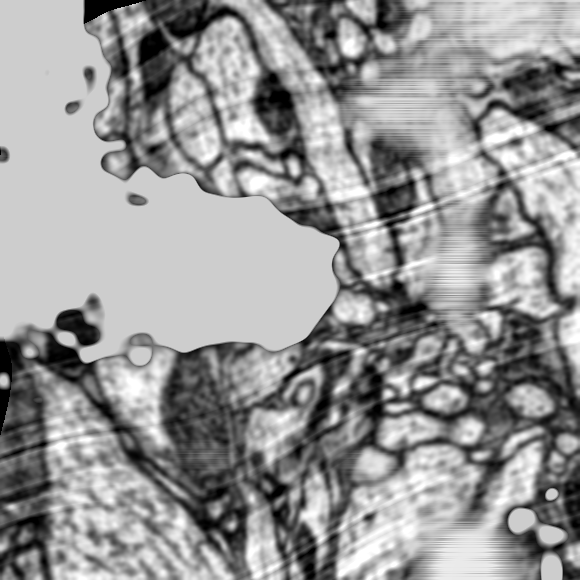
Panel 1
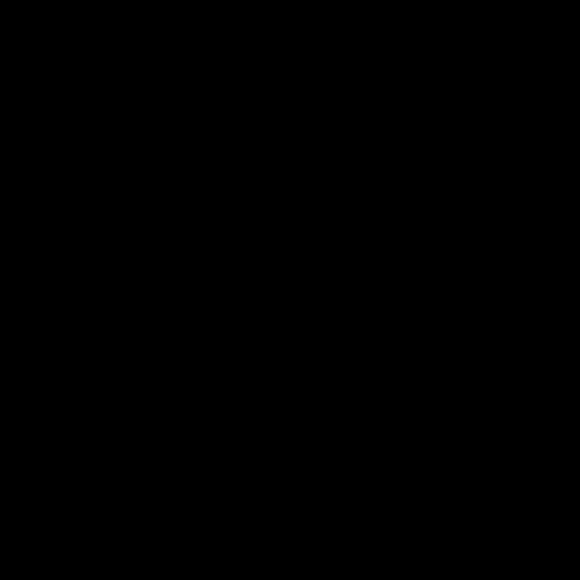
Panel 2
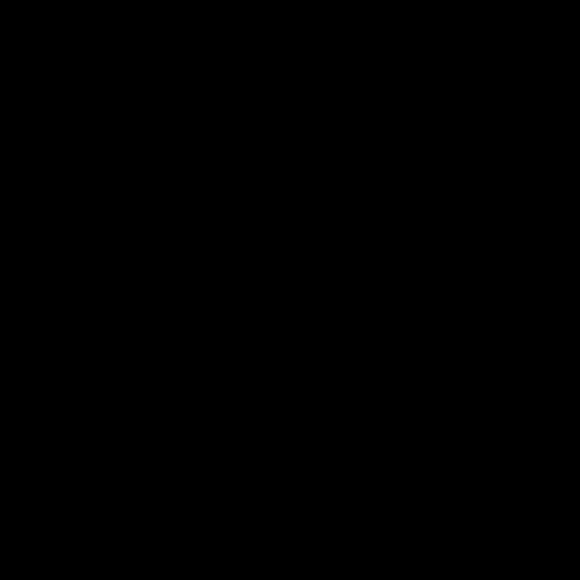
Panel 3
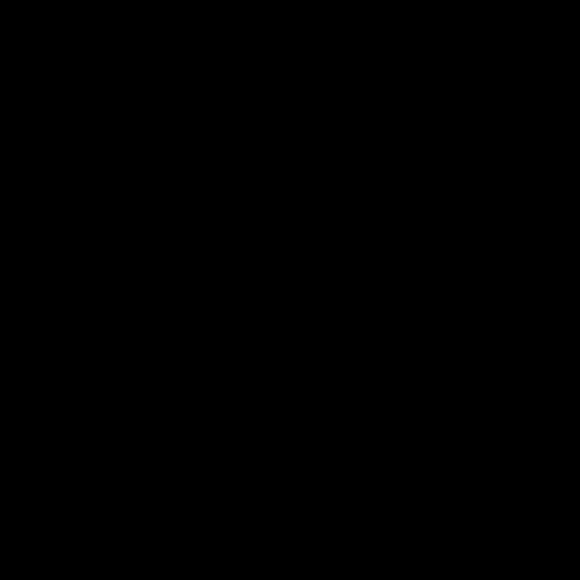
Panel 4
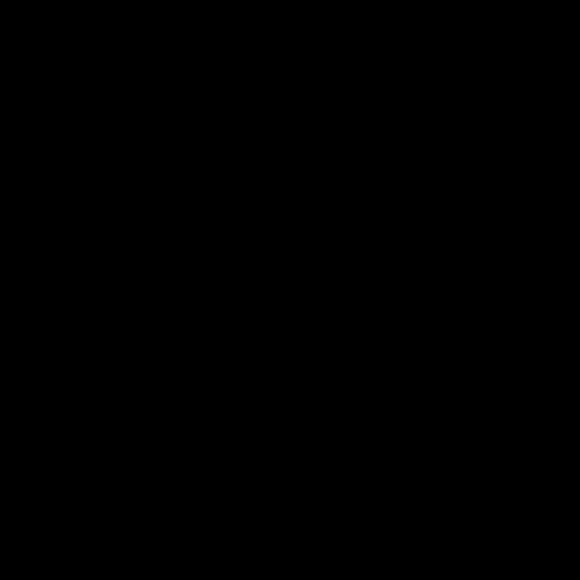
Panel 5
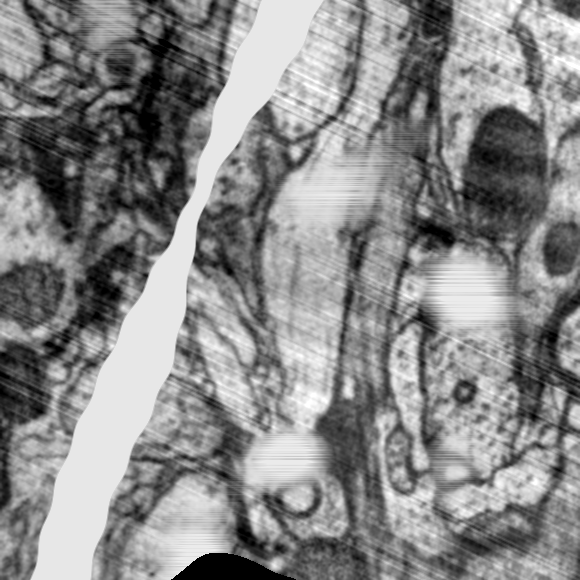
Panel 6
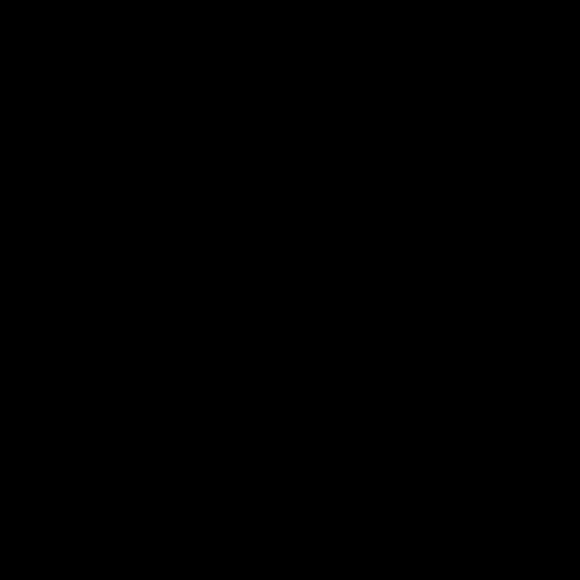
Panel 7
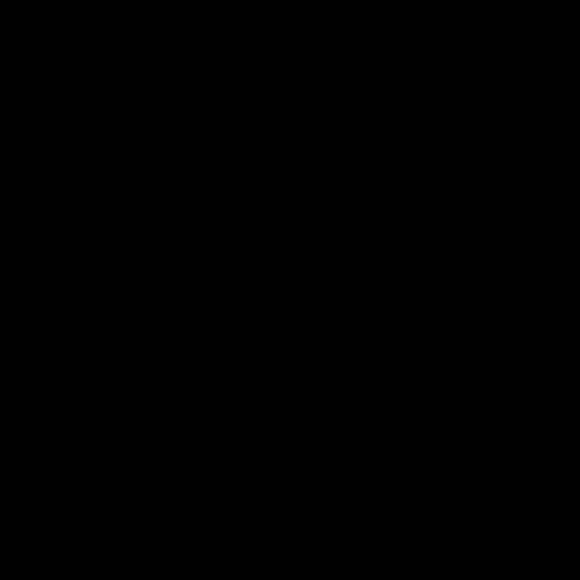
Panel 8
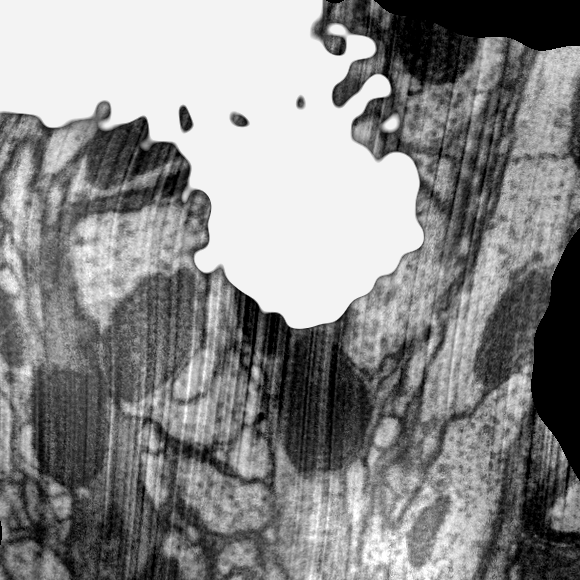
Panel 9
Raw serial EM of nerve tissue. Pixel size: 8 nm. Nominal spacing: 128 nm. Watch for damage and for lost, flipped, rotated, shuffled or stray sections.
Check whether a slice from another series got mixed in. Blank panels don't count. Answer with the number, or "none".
1

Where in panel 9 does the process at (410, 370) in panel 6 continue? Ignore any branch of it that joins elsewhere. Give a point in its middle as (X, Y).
(389, 431)

